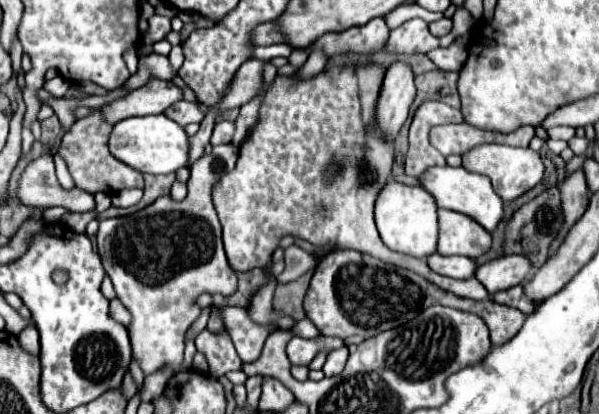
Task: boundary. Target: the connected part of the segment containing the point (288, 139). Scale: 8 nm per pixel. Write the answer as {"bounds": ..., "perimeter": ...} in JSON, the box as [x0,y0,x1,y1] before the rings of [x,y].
{"bounds":[214,63,490,301],"perimeter":[[[364,63],[364,65],[332,65],[326,71],[310,77],[296,79],[276,75],[276,79],[258,89],[258,97],[262,97],[258,119],[252,127],[250,137],[240,147],[240,157],[236,167],[226,173],[214,187],[214,207],[218,211],[222,231],[224,231],[224,249],[228,263],[234,271],[248,271],[254,267],[264,267],[282,235],[302,237],[310,241],[314,247],[326,249],[328,253],[336,249],[354,249],[384,263],[392,263],[398,267],[406,267],[416,271],[418,275],[426,275],[428,281],[436,283],[440,289],[450,291],[458,297],[484,301],[490,299],[484,285],[474,277],[466,281],[450,279],[434,273],[424,259],[416,259],[404,253],[394,253],[388,249],[374,223],[374,203],[378,193],[390,181],[392,163],[394,163],[394,143],[386,141],[384,135],[376,129],[376,101],[382,89],[386,67],[380,63]]]}

